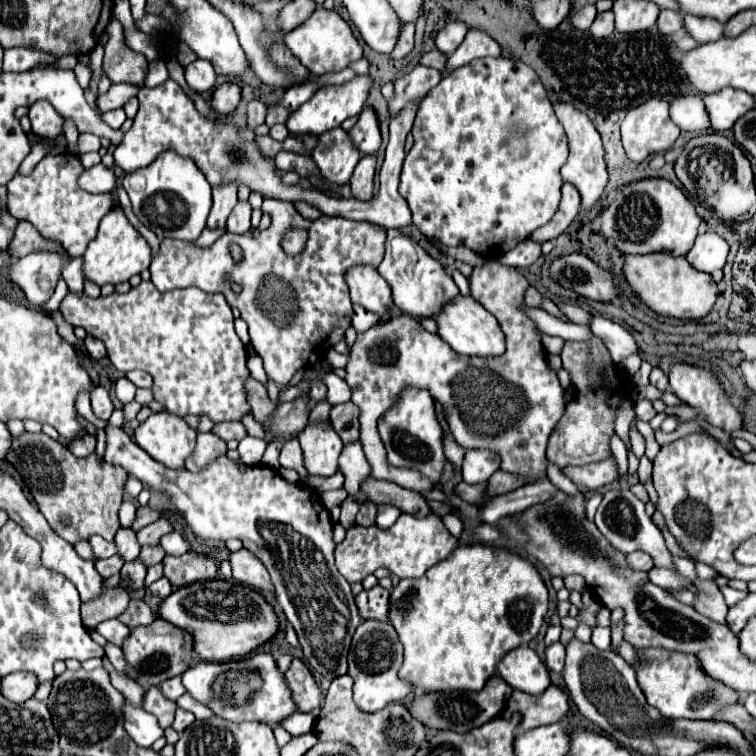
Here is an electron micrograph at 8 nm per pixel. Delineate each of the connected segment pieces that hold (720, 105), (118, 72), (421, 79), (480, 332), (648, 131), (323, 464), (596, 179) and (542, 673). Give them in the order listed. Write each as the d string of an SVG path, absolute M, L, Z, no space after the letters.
M723 87L715 93L705 95L703 103L713 131L731 129L737 117L743 117L749 109L753 109L753 97L733 87Z
M113 17L107 25L109 41L105 45L103 71L111 79L111 83L143 83L147 59L135 51L131 51L123 41L123 25Z
M417 65L413 67L409 73L405 73L403 77L395 79L395 91L393 97L387 101L389 107L389 115L397 117L409 103L419 105L423 101L423 97L441 81L441 73L437 69L431 67L423 67Z
M457 295L449 303L443 305L443 309L433 317L437 323L439 337L451 345L453 351L461 355L501 355L505 351L505 335L499 329L497 319L485 311L485 307L475 301L471 295Z
M653 99L631 109L621 121L621 141L627 157L635 163L673 147L679 127L669 117L667 101Z
M307 425L305 433L299 437L305 469L311 475L331 477L339 469L339 455L343 451L343 441L339 435L325 425Z
M555 103L555 113L559 123L565 127L567 139L569 139L569 159L567 163L561 167L561 177L565 183L575 185L575 189L581 195L581 211L591 211L595 207L595 203L601 199L605 185L609 181L607 175L607 165L603 161L603 145L601 145L601 137L597 133L597 129L593 127L593 123L589 121L589 117L577 109L573 109L571 105L565 103Z
M521 645L509 651L509 655L503 657L501 665L497 665L497 671L513 689L519 689L531 695L539 695L551 685L545 663L527 645Z

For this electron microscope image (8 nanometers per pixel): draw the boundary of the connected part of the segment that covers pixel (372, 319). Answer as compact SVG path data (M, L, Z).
M355 305L353 311L355 311L355 315L353 315L353 329L355 329L357 333L367 331L371 325L375 325L375 323L379 321L379 317L377 317L375 313L369 313L369 311L365 311L365 309L359 307L359 305Z

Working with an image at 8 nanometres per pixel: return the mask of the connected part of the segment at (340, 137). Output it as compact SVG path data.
M337 127L329 133L317 137L317 145L311 151L311 159L317 163L321 175L335 187L349 183L355 165L359 163L359 153L353 149L347 133Z

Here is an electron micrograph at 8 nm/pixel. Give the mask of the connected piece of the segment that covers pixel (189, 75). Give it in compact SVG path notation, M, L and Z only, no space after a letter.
M197 59L193 63L189 63L185 67L185 79L187 79L187 85L197 91L197 93L203 93L203 91L209 91L213 89L215 85L215 71L213 71L213 65L205 59Z

